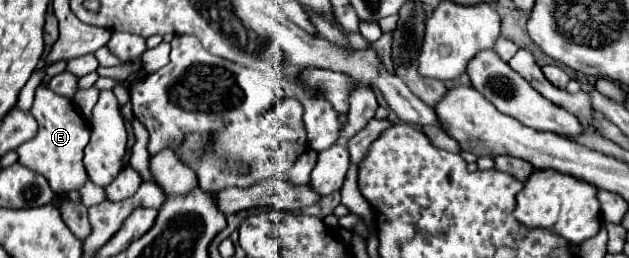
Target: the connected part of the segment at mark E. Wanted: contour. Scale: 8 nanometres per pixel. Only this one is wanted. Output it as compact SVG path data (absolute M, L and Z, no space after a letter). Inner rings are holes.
M44 85L36 89L36 99L30 113L38 121L38 133L34 139L26 141L24 145L16 149L20 155L20 163L44 175L46 181L50 183L50 189L56 195L64 195L72 189L80 189L88 181L88 175L82 163L82 151L90 139L88 121L84 121L76 113L72 99L56 95L54 91L50 91L50 87L44 87Z

